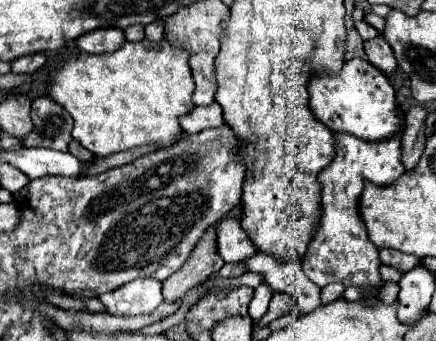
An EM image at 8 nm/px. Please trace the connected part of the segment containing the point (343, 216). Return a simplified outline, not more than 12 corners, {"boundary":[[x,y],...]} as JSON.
{"boundary":[[335,135],[319,173],[313,283],[373,289],[381,261],[357,205],[405,173],[401,139]]}

